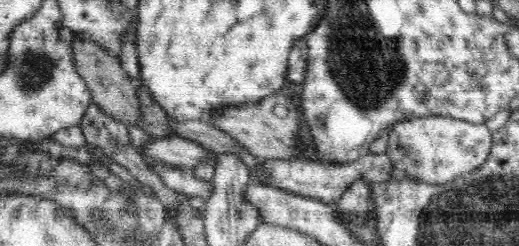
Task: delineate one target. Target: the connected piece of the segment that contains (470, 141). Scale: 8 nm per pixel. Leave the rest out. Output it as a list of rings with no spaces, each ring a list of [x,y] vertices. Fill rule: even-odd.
[[[430,115],[400,121],[390,131],[386,154],[394,164],[392,180],[415,179],[444,184],[480,168],[488,158],[493,136],[485,124]]]

